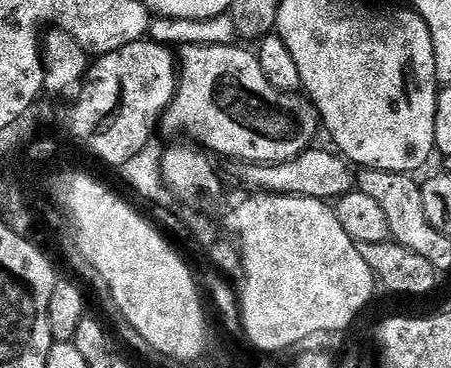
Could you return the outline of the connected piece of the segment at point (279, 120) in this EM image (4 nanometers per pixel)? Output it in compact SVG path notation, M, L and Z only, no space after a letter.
M240 45L180 47L177 94L163 115L164 125L166 122L171 129L186 134L190 143L214 155L217 153L225 158L238 158L241 164L291 160L314 145L313 137L316 136L317 130L319 134L317 111L308 97L273 87L267 76L263 76L263 68L256 53Z

